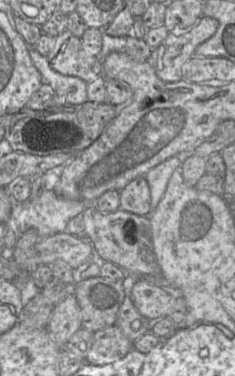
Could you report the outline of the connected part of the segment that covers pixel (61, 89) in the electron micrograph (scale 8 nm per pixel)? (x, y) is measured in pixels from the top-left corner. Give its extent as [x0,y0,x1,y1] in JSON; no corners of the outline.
[30,47,87,104]

